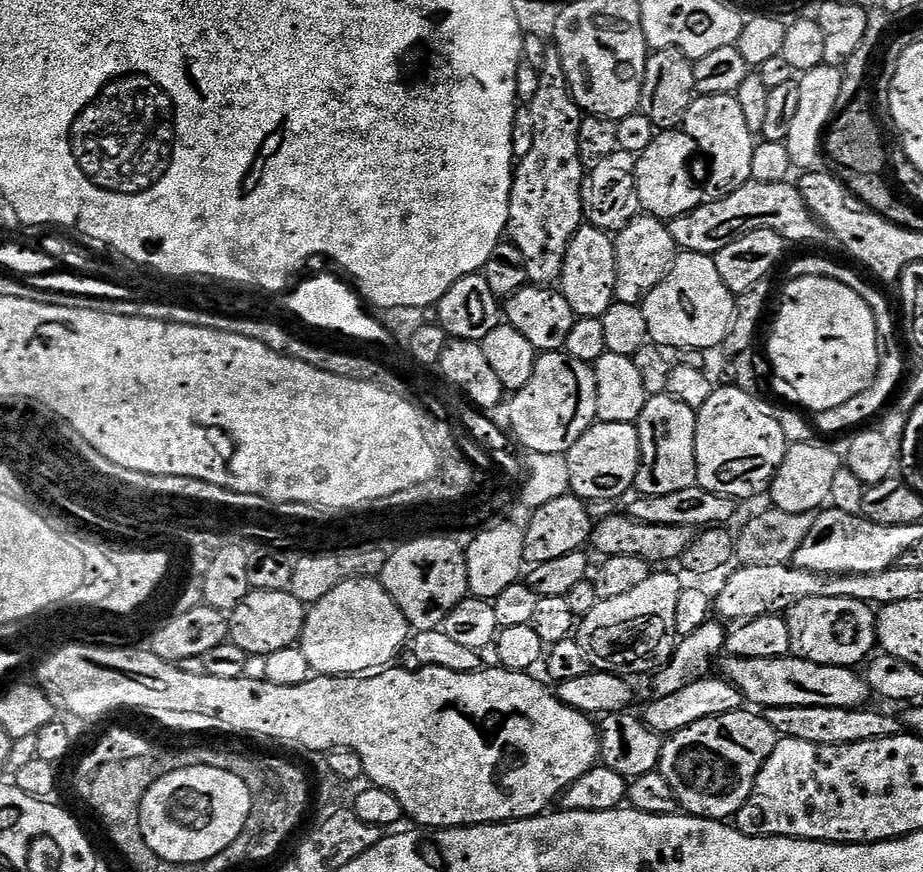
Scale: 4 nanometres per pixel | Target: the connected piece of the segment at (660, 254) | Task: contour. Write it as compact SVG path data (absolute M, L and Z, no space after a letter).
M641 214L615 237L617 256L616 299L622 304L640 304L666 278L676 263L678 249L668 224L660 217Z

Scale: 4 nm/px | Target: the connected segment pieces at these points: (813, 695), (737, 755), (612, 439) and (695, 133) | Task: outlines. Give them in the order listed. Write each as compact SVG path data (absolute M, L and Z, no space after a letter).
M789 654L782 658L746 658L725 655L719 661L719 675L738 686L745 701L752 700L761 709L789 708L790 706L838 706L859 708L869 703L870 687L855 667L826 666L805 660L803 655Z
M741 710L714 718L702 718L702 722L694 722L694 726L686 726L680 732L673 732L667 737L662 764L665 769L672 768L671 775L678 784L680 779L680 784L684 787L682 790L679 789L678 800L687 815L727 821L729 818L739 816L746 802L752 797L760 771L776 749L778 729L768 721L767 715L759 711L756 711L757 713L748 711Z
M613 420L593 424L566 453L573 477L577 481L585 480L586 483L593 484L600 492L613 492L616 496L630 491L635 486L640 471L643 468L645 471L646 454L654 448L651 431L644 430L644 433L640 433L638 429L636 424L623 424Z
M697 95L690 110L686 110L682 131L690 134L697 149L712 159L712 184L717 197L729 196L734 190L753 183L754 150L758 140L752 137L754 130L746 122L746 114L742 114L742 106L735 95Z

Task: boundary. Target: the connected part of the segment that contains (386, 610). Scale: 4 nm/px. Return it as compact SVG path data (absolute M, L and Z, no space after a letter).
M361 578L358 580L347 580L338 586L334 586L334 590L330 590L330 594L326 594L326 598L319 600L317 604L311 605L310 611L307 613L304 621L304 635L298 641L298 647L306 654L306 659L310 661L313 673L318 676L360 676L361 674L372 674L377 670L384 670L393 663L392 660L401 655L404 651L404 644L408 641L410 635L410 625L408 619L404 617L400 607L396 605L395 599L388 591L384 589L384 585L376 578Z

